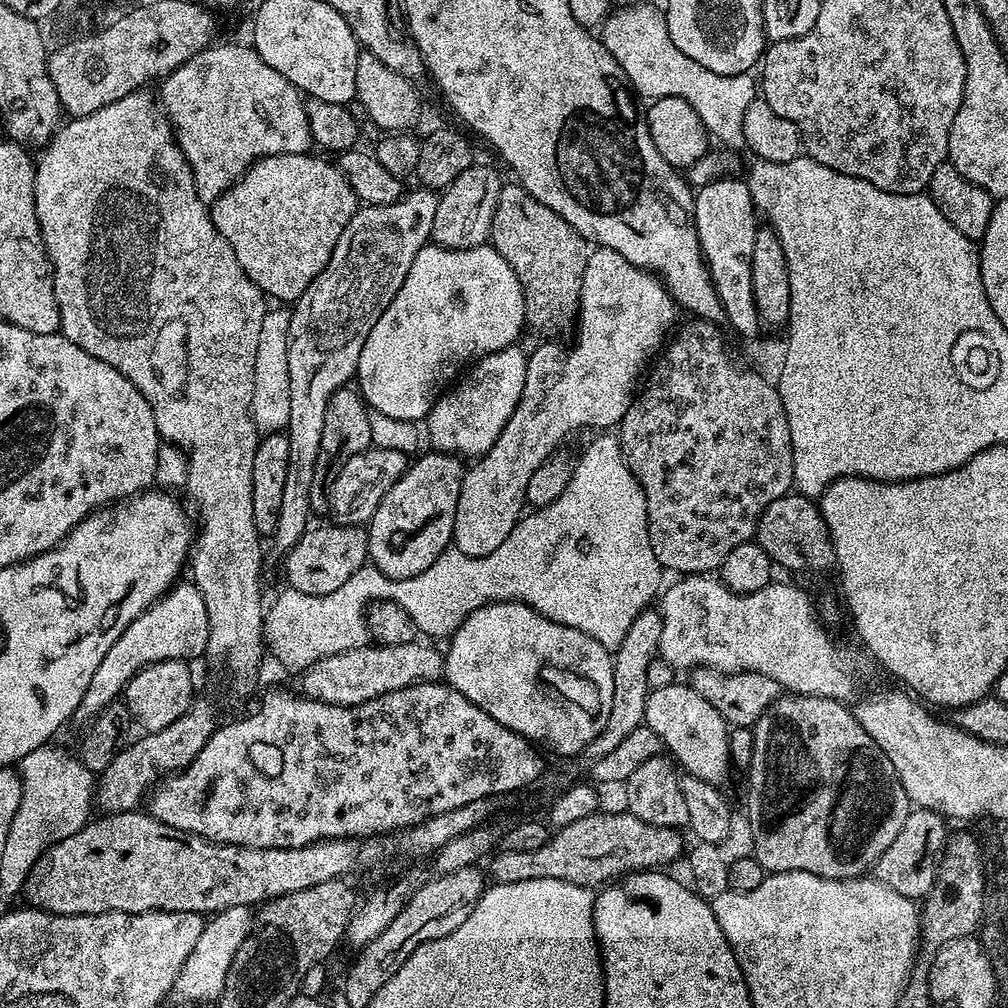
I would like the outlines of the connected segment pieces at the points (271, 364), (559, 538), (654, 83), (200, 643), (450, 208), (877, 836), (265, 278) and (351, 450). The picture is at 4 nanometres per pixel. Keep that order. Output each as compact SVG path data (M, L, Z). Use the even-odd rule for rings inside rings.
M284 306L269 309L263 316L258 334L257 357L254 362L254 394L251 400L252 420L262 434L283 431L290 416L290 376L287 365L288 332L291 311Z
M612 434L593 436L596 437L585 446L580 460L578 456L575 461L566 490L562 490L557 500L545 508L521 516L514 530L510 530L506 542L490 554L471 556L450 546L438 554L438 558L434 558L434 563L426 566L422 574L414 574L414 578L395 580L369 562L354 570L354 575L330 594L319 596L302 594L293 588L284 590L273 604L271 601L267 605L264 613L264 643L270 656L286 671L303 674L322 658L330 658L330 654L363 648L370 640L366 615L368 605L378 600L389 600L402 606L402 610L410 614L417 633L424 635L425 632L428 638L451 637L463 620L483 604L520 600L538 610L538 614L562 626L582 630L582 634L590 634L590 638L603 648L615 650L622 638L626 638L626 630L630 630L634 618L645 612L652 599L652 603L657 599L662 588L662 569L650 546L646 494L622 454L619 439Z
M636 4L633 8L617 7L599 29L606 50L614 54L623 79L630 85L633 93L657 100L663 96L686 98L698 118L706 126L713 141L721 140L725 149L740 150L745 147L742 132L742 118L746 118L749 104L758 96L758 84L749 73L723 76L698 66L694 58L686 58L674 42L670 42L670 30L663 11L648 4Z
M191 582L173 584L172 591L161 596L145 612L138 614L138 618L134 618L134 622L130 622L130 626L122 630L118 642L110 646L110 651L106 653L106 658L102 658L98 670L94 670L94 678L90 678L86 694L82 694L75 719L95 721L103 708L117 703L123 697L130 678L134 678L134 674L154 662L192 662L195 656L203 657L208 650L209 638L210 618L206 616L206 602L202 600L200 589Z
M473 162L448 188L439 193L431 243L441 248L479 248L489 239L502 179L488 164Z
M781 694L769 708L764 711L762 718L752 728L753 758L752 764L746 769L748 775L748 828L752 831L751 855L764 867L765 873L774 872L809 872L831 880L855 880L863 877L867 870L875 869L878 858L886 854L886 850L898 838L898 830L906 823L910 811L910 801L906 790L902 790L902 782L898 782L898 774L894 774L894 766L890 766L890 758L882 754L882 750L862 730L856 720L855 711L847 703L821 696L797 696Z
M308 152L298 154L278 154L255 160L244 172L239 182L232 184L210 206L212 221L230 242L230 250L234 250L234 258L238 258L238 266L246 270L250 282L254 282L264 291L265 297L278 300L276 302L295 302L322 274L326 262L330 262L330 254L334 254L334 246L338 238L342 238L342 230L356 213L358 201L350 182L340 173L339 167L332 164L323 155L312 156Z
M345 386L337 390L330 398L330 406L326 406L326 423L322 425L322 444L318 446L318 466L314 466L314 486L310 486L310 502L313 513L327 513L328 490L332 486L340 467L354 454L362 454L373 447L371 440L370 409L359 391Z

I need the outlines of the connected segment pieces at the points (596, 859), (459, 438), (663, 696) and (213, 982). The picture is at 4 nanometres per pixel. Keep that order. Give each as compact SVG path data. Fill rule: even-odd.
M599 810L555 829L546 846L538 846L538 850L497 851L491 857L491 879L497 884L513 884L530 882L534 878L554 878L583 888L604 886L630 872L660 870L663 864L675 865L686 852L684 834L678 828L642 822L642 818L627 810Z
M520 346L503 348L482 356L471 365L464 377L459 377L460 385L449 387L444 395L428 411L426 440L438 452L450 452L461 458L485 456L498 442L498 434L510 422L518 402L522 398L522 386L526 386L526 366L528 358Z
M677 682L651 689L644 723L654 730L654 734L658 734L658 738L662 738L671 759L687 775L717 786L723 785L728 770L733 767L728 745L730 725L724 721L722 714L718 714L718 710L714 710L714 706L710 706L710 702L706 702L706 698L702 698L702 694L692 689L691 683Z
M230 906L226 910L215 913L205 923L204 930L198 938L198 946L186 958L186 966L178 974L172 992L180 1000L210 1000L215 1001L228 977L230 966L238 954L238 950L254 927L254 914L252 908L246 906Z

